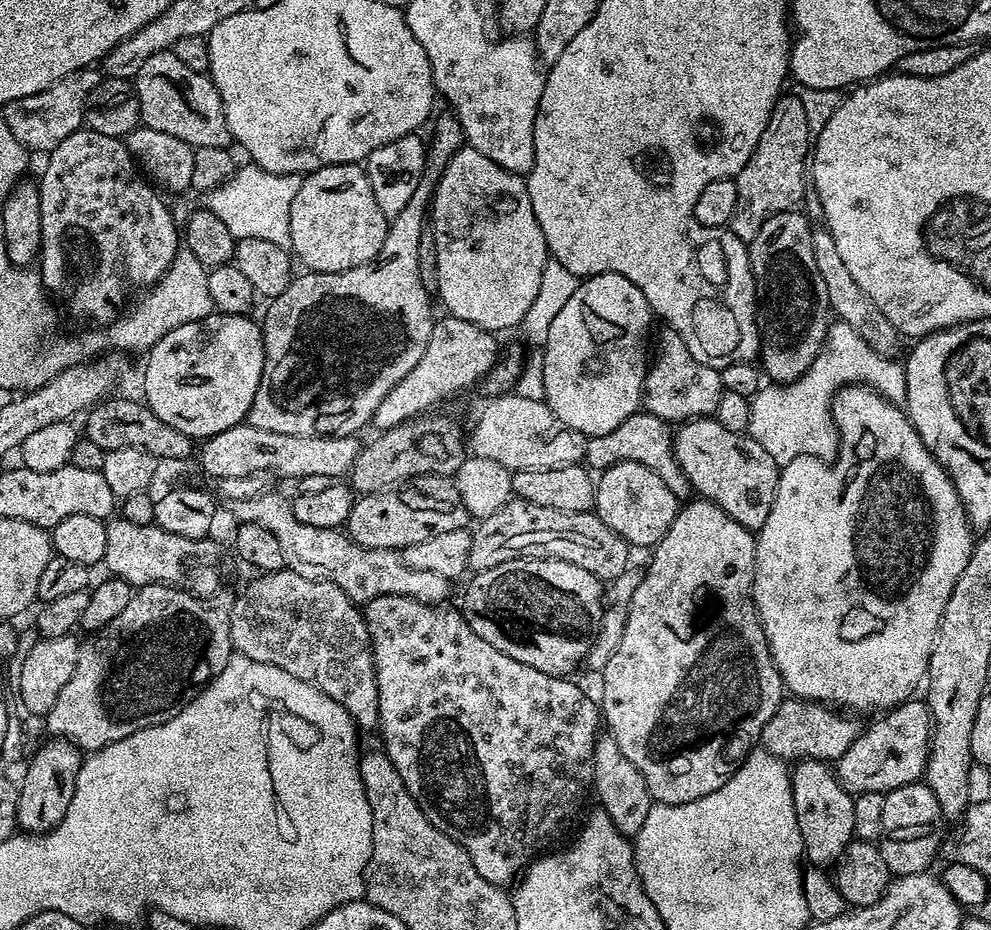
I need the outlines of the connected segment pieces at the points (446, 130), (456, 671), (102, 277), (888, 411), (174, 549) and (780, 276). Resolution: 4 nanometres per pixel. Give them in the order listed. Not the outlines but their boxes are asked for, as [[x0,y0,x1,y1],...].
[[247,115,466,436],[363,594,602,886],[38,126,182,326],[752,384,974,714],[103,516,220,598],[746,210,830,384]]

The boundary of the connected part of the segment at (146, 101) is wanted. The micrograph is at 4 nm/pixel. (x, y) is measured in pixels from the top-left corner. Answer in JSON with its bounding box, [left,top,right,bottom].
[134,51,233,150]

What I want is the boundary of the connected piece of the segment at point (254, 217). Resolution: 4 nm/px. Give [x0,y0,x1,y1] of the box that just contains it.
[206,162,300,242]

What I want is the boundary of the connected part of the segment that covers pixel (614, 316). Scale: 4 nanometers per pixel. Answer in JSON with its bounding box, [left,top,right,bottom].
[542,272,654,438]

